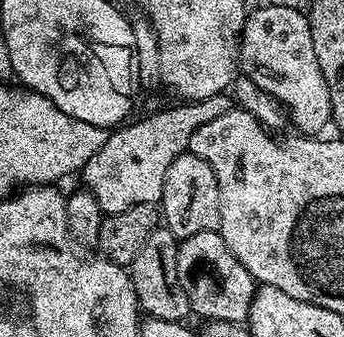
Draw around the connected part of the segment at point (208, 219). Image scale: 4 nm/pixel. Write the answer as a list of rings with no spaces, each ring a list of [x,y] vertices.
[[[189,153],[176,157],[168,165],[168,177],[164,177],[164,193],[160,204],[160,215],[164,225],[179,240],[196,233],[217,231],[220,225],[220,185],[212,165]]]

